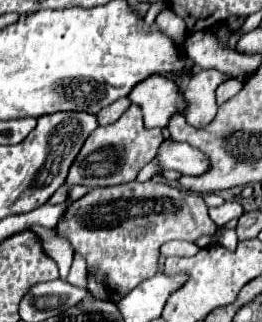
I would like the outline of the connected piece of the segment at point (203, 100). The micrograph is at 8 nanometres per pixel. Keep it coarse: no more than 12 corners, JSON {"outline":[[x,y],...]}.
{"outline":[[197,71],[185,87],[185,119],[193,127],[215,119],[215,89],[229,75]]}

